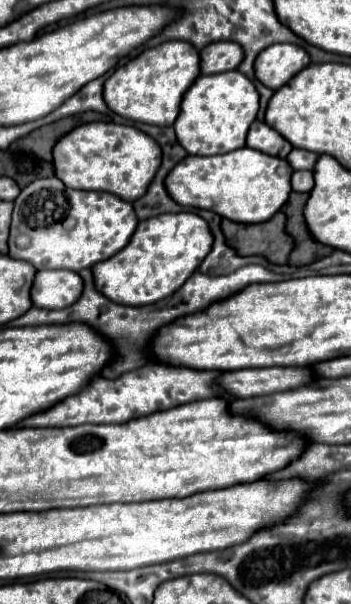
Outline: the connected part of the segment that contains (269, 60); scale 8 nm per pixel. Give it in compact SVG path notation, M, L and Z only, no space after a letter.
M276 43L256 57L256 77L270 89L280 89L290 77L310 65L310 55L292 43Z

